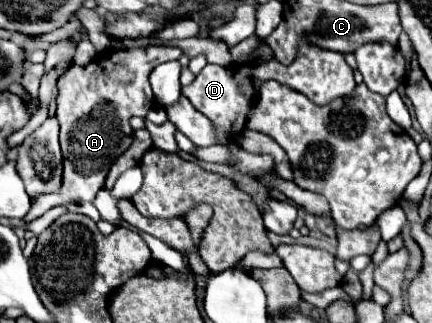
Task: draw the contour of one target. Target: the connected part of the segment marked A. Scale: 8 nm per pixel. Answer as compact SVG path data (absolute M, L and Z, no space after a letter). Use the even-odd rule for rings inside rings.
M148 46L128 48L120 52L102 52L88 66L70 66L58 80L58 122L62 146L62 186L54 194L40 194L32 200L24 222L40 218L58 204L76 200L92 202L102 188L112 162L132 144L132 128L128 118L146 116L154 106L154 96L148 84L150 72L168 60L178 60L180 48Z

